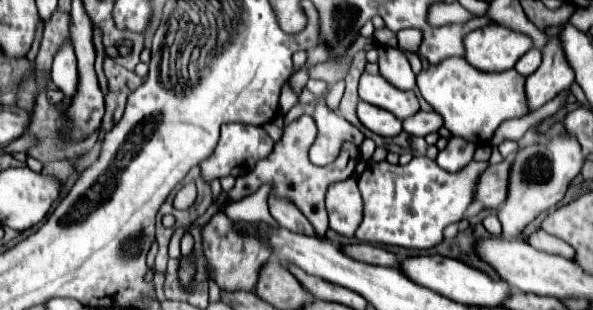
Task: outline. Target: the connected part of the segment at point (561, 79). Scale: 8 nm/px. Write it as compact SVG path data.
M552 38L546 48L542 48L544 60L540 68L526 78L526 102L530 112L538 110L546 102L554 100L560 92L568 90L574 72L570 72L570 66L566 60L562 60L562 48L558 44L558 38Z

